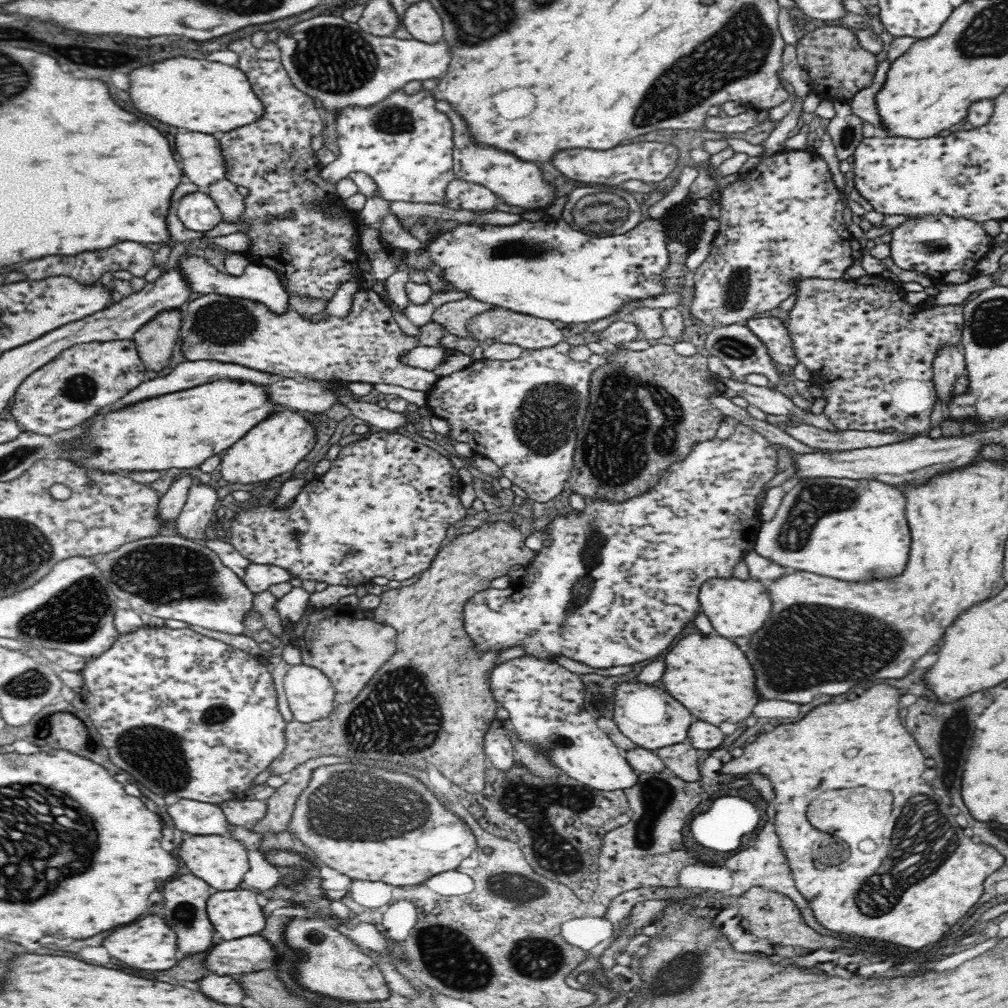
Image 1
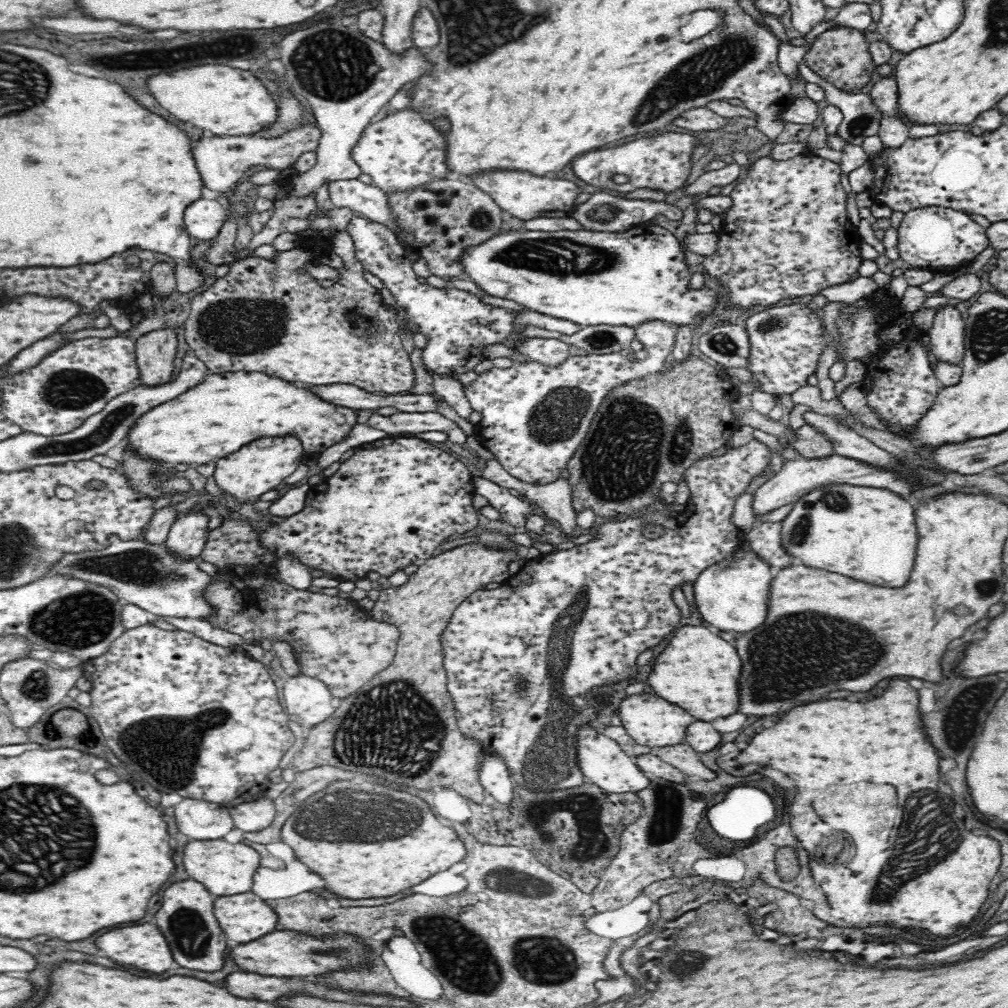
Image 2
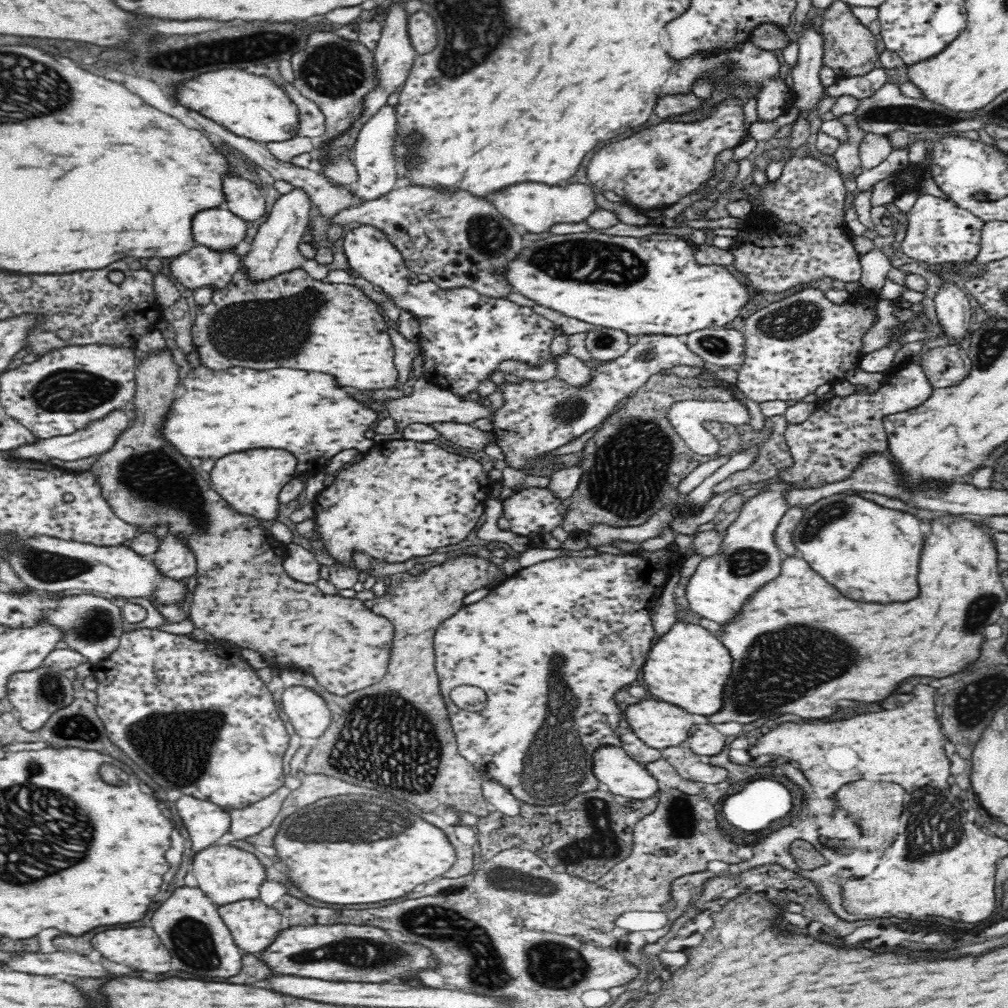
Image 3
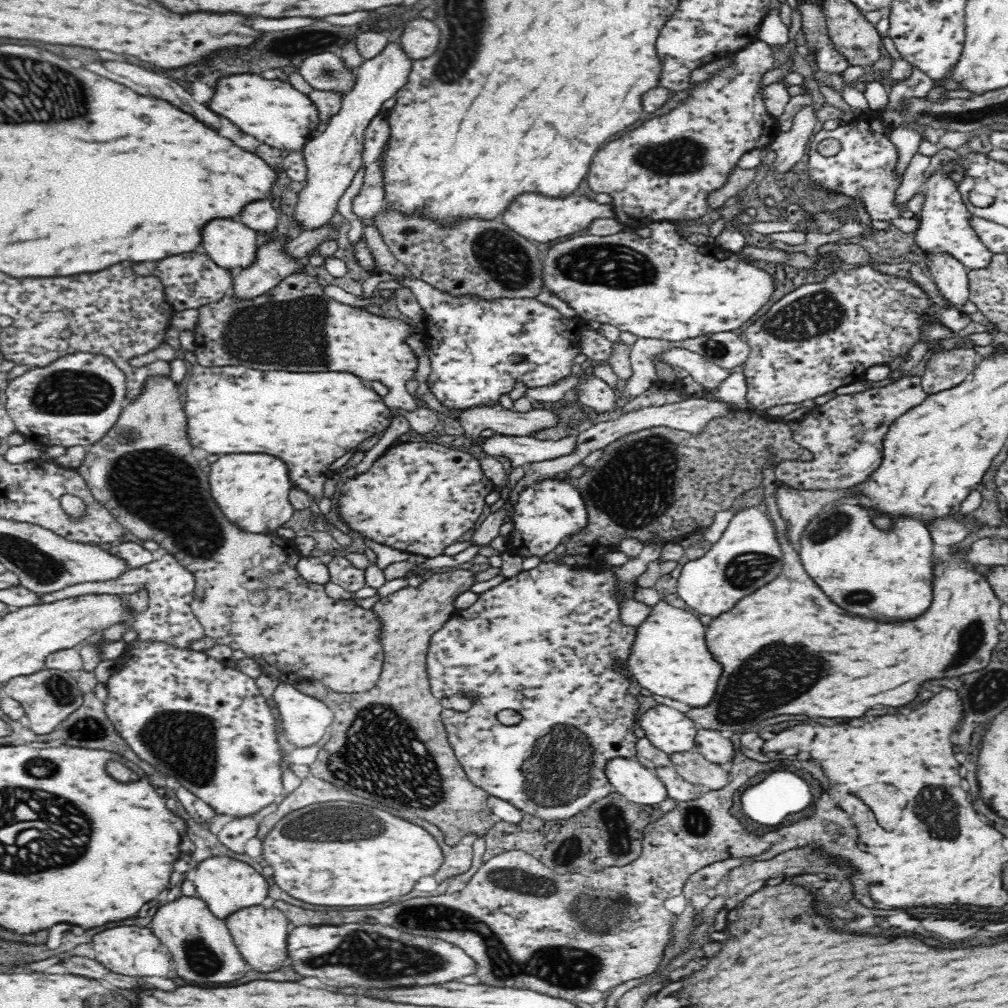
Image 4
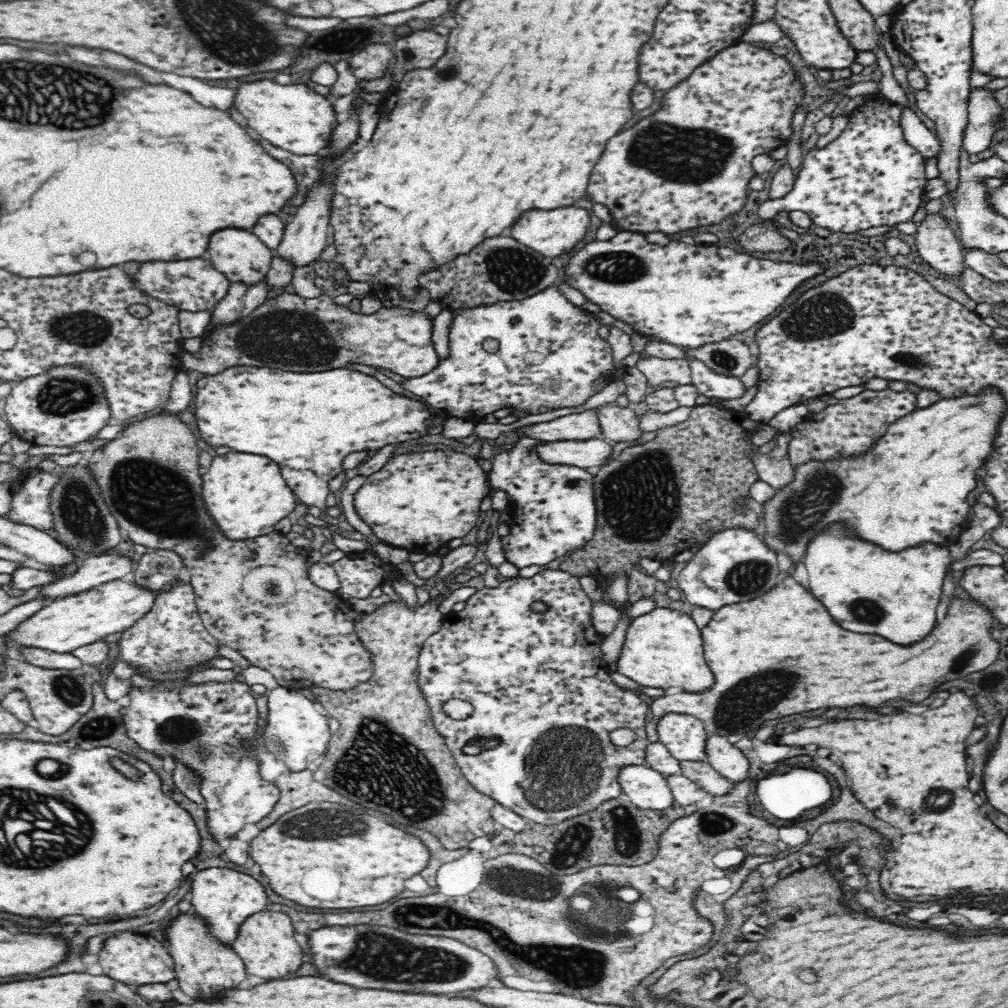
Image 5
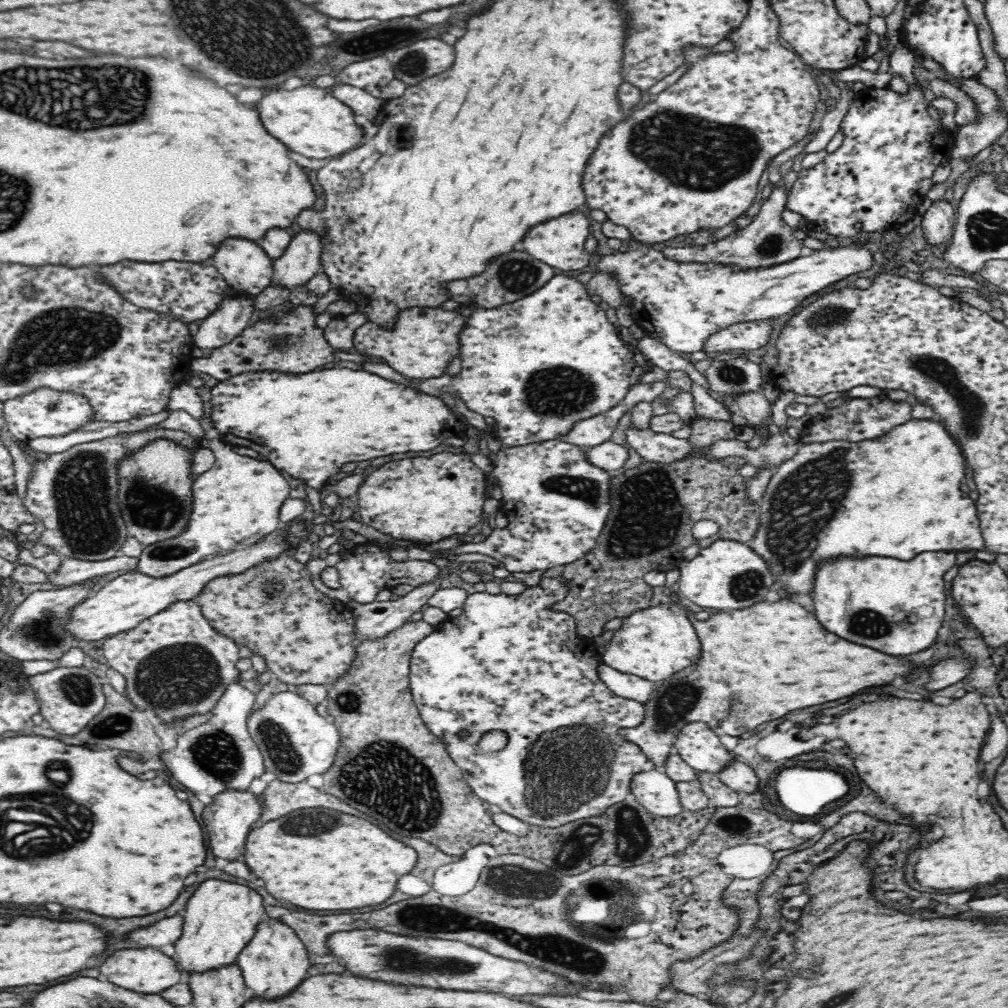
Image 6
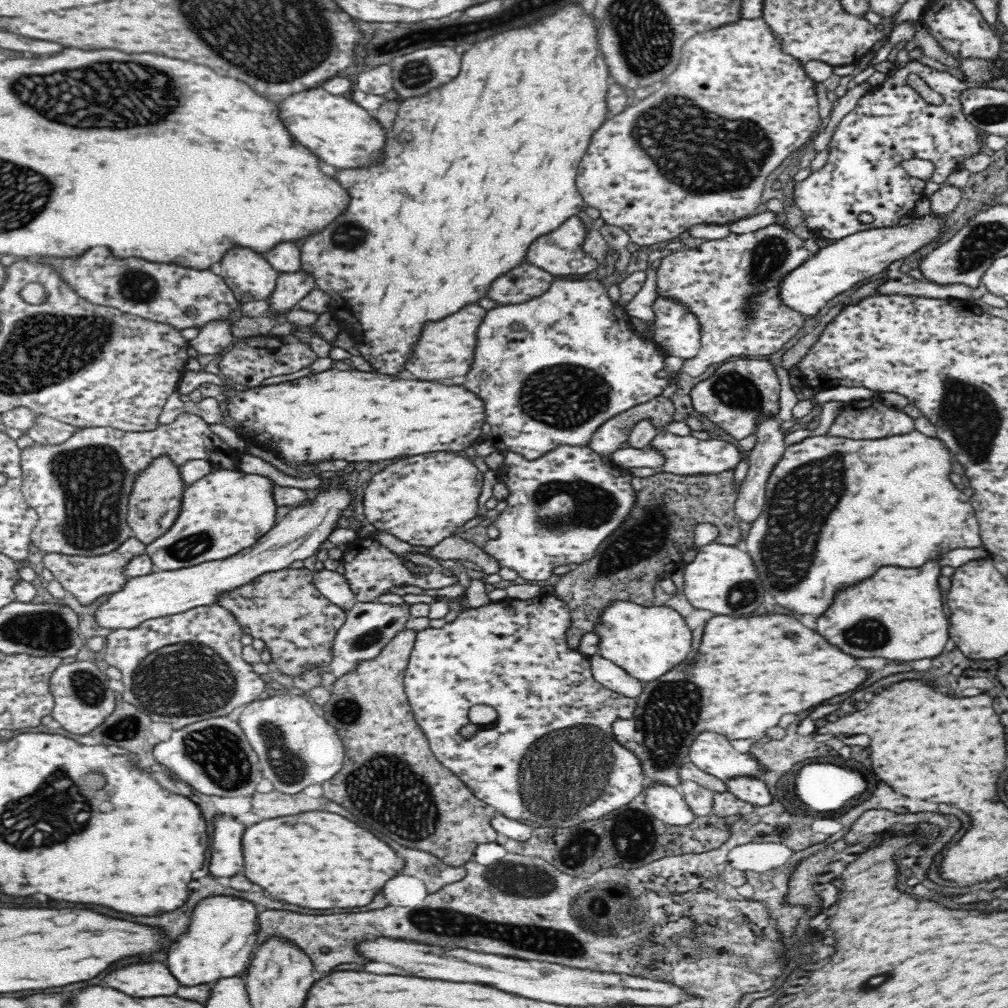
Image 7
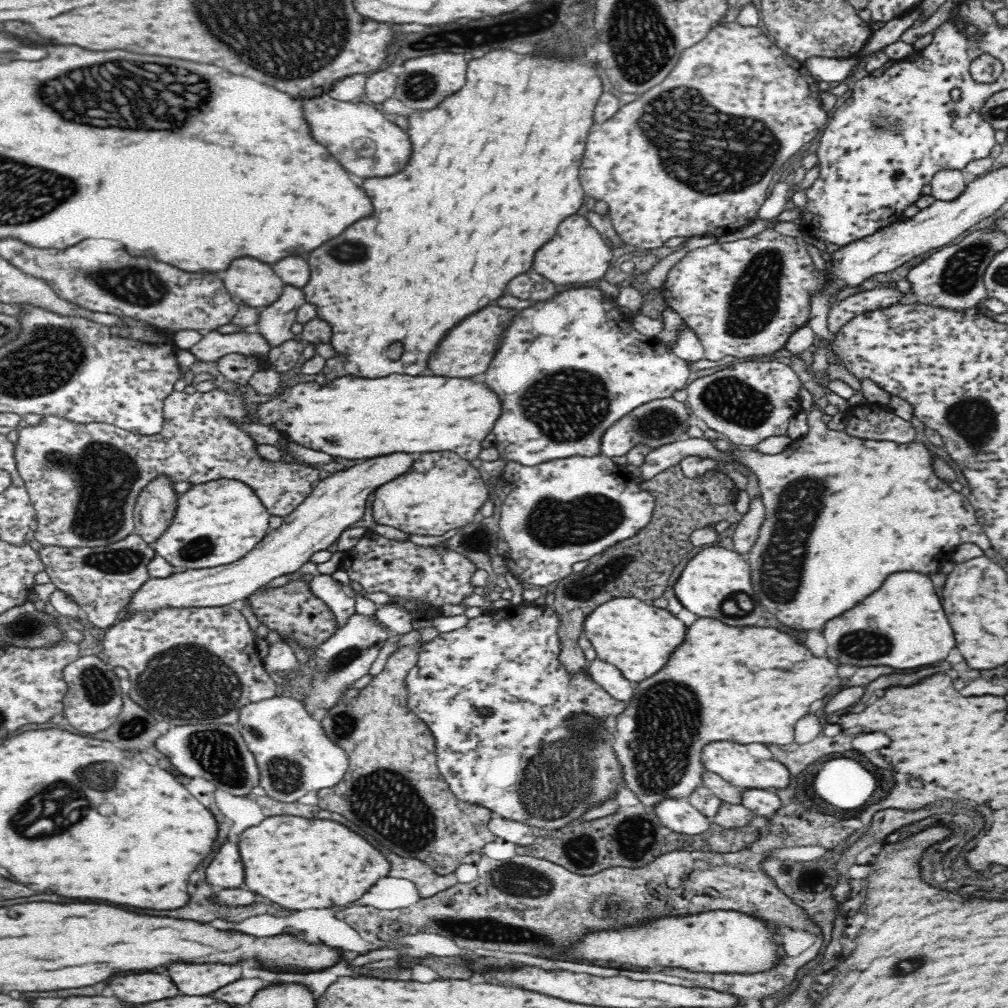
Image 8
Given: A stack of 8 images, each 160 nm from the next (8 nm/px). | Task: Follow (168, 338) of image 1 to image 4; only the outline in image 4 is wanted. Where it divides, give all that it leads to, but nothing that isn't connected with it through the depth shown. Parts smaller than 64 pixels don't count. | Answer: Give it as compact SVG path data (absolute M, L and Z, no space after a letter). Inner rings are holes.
M150 376L144 382L142 392L134 396L133 400L125 404L115 425L97 442L89 446L85 459L76 470L83 476L86 484L90 487L91 493L96 500L99 500L110 511L110 514L118 520L120 524L129 530L129 538L136 537L142 542L146 540L155 540L160 543L162 548L173 554L180 564L184 564L187 569L194 575L195 591L191 604L192 613L202 625L205 635L211 638L216 644L227 644L237 655L245 655L256 661L262 669L262 674L274 675L280 681L288 684L295 684L303 679L314 678L321 684L329 687L337 693L359 693L366 692L374 688L378 678L383 670L384 651L382 648L382 621L374 610L366 610L354 601L354 598L347 600L334 600L328 597L321 584L311 583L304 580L295 569L296 562L300 560L300 551L294 540L279 537L275 532L273 534L262 533L254 534L242 530L237 524L228 520L223 515L222 509L212 496L209 475L202 472L205 470L194 456L192 456L192 446L186 438L186 413L183 409L183 402L176 384L168 376Z

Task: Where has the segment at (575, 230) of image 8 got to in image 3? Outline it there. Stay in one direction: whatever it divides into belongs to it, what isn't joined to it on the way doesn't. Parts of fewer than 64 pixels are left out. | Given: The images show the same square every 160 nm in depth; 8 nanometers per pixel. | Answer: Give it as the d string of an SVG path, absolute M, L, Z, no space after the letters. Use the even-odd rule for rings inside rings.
M518 182L505 186L490 195L490 202L496 210L505 216L520 230L528 232L547 231L552 224L558 222L584 222L598 206L594 202L597 190L591 184L566 182L563 185L544 184L540 182Z

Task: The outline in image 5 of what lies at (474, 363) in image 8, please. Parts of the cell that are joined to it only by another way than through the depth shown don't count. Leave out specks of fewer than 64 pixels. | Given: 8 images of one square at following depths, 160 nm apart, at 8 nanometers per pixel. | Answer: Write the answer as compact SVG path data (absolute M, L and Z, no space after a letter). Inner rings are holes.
M283 292L256 306L242 320L206 331L194 360L194 370L214 375L233 366L251 366L288 372L324 372L364 364L386 368L404 378L416 378L438 366L439 357L430 334L432 319L421 312L382 307L366 315L337 304L326 293L318 298L306 298L298 293Z

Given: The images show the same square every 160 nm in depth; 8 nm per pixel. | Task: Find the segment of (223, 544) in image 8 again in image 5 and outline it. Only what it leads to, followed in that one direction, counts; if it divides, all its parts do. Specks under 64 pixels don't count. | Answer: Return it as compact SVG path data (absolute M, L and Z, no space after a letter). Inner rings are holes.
M242 452L213 455L208 472L201 477L206 508L230 540L246 540L272 534L278 522L297 507L298 498L280 474L278 464L266 456ZM153 549L137 558L137 566L130 579L134 585L152 592L160 591L174 580L182 568L182 559L174 551Z

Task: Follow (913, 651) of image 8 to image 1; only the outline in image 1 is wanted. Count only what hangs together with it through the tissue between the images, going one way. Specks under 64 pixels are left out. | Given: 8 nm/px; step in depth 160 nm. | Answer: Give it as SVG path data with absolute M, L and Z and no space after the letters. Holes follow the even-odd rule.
M796 479L786 487L775 515L762 523L753 550L780 567L838 580L898 576L910 552L905 500L894 485L878 480Z

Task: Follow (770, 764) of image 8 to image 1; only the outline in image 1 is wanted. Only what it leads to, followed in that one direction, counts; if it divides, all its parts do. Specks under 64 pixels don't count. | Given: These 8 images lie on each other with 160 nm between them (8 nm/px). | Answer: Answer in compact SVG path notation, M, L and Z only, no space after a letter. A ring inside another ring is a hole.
M637 677L635 680L614 684L612 712L612 719L620 732L635 746L651 751L684 742L690 730L690 724L694 722L692 714L678 700L666 694L664 688L640 682Z

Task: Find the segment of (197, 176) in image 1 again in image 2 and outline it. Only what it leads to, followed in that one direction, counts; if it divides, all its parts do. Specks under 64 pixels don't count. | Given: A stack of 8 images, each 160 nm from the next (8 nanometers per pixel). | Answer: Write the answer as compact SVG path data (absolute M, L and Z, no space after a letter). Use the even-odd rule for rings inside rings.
M307 122L302 125L300 130L286 133L282 138L274 138L267 140L266 138L258 138L255 136L214 136L213 138L198 138L192 146L192 156L196 160L196 168L202 177L202 184L206 188L217 192L218 195L224 195L218 200L223 203L228 202L228 198L234 196L236 192L236 182L244 176L251 168L258 165L270 169L278 169L281 172L288 167L295 165L297 159L309 151L318 150L320 144L321 132L314 124Z

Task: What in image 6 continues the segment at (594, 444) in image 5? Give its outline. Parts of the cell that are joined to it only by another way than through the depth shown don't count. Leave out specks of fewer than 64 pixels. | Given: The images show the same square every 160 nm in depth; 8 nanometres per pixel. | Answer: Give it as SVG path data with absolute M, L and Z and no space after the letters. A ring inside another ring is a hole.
M606 440L596 446L582 448L582 453L586 461L607 472L618 472L627 464L628 449L624 444L614 443L612 440Z

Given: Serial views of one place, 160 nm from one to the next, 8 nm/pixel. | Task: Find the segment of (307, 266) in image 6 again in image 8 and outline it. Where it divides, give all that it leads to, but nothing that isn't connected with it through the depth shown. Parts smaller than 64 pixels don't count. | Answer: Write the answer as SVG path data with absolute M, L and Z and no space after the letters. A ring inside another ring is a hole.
M284 284L282 294L271 306L260 309L258 330L260 334L276 346L284 340L296 339L296 335L290 331L290 326L296 322L297 308L307 302L302 288Z

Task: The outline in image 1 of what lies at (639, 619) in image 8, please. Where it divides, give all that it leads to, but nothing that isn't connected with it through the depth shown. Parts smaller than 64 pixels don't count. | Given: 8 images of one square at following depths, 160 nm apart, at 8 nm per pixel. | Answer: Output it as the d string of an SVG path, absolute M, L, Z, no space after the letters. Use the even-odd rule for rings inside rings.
M688 634L666 654L666 672L662 686L680 700L694 716L710 724L742 722L750 718L752 708L760 702L756 692L756 676L744 652L730 639L715 634Z

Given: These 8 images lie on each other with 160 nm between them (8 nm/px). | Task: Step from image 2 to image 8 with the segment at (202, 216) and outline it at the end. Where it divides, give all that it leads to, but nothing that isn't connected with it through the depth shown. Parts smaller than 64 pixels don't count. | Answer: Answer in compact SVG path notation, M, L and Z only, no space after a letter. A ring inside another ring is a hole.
M248 256L234 260L219 275L234 302L260 309L276 302L285 284L268 263Z

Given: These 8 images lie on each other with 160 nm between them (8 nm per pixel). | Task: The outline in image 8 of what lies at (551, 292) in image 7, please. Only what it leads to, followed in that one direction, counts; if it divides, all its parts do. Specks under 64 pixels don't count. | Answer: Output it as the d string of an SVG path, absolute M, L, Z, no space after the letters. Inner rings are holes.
M578 287L566 289L554 294L552 298L535 301L532 306L520 309L520 312L512 318L508 328L502 328L500 342L494 350L494 358L490 360L486 372L478 376L478 382L484 382L490 386L501 403L500 416L494 421L492 433L496 436L494 446L498 449L502 459L515 460L526 466L542 464L548 460L562 459L568 456L596 456L600 455L600 440L602 434L606 432L609 426L612 426L617 420L636 408L648 404L652 400L662 400L672 397L677 390L685 389L688 384L688 375L691 367L688 362L682 360L669 350L665 342L661 341L658 336L649 337L639 333L633 325L633 317L629 313L620 311L620 306L614 298L605 295L600 287Z

